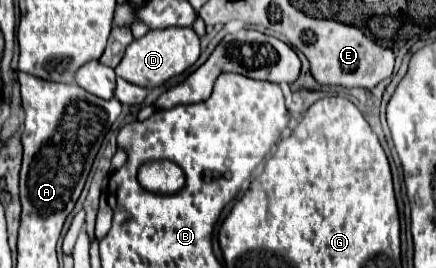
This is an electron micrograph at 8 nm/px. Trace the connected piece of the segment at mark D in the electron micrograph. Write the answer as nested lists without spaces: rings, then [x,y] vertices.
[[[168,27],[164,31],[148,31],[142,39],[134,39],[120,65],[116,67],[116,75],[126,79],[128,83],[140,87],[160,87],[170,77],[184,73],[190,65],[194,65],[200,57],[200,37],[194,33],[192,27]]]

